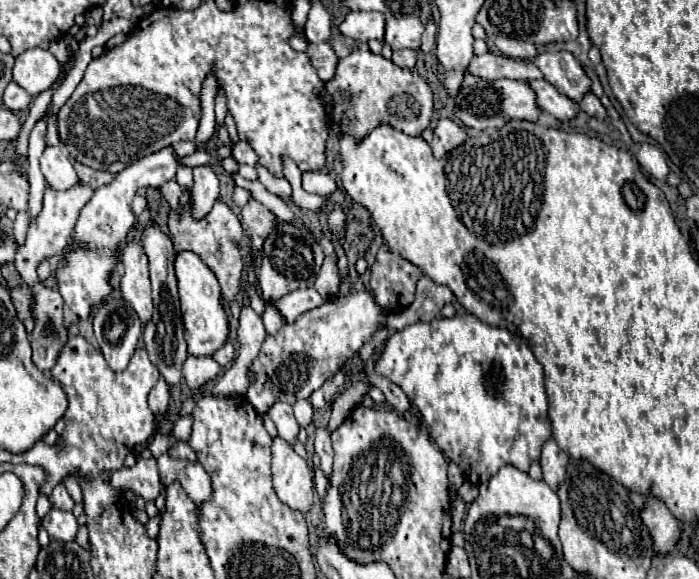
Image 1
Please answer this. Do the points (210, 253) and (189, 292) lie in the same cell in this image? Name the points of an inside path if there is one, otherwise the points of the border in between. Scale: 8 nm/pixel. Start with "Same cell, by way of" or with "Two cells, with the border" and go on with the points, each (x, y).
Two cells, with the border (177, 251), (189, 250), (196, 253), (202, 259), (202, 262), (216, 275), (220, 283), (223, 303), (227, 306)

